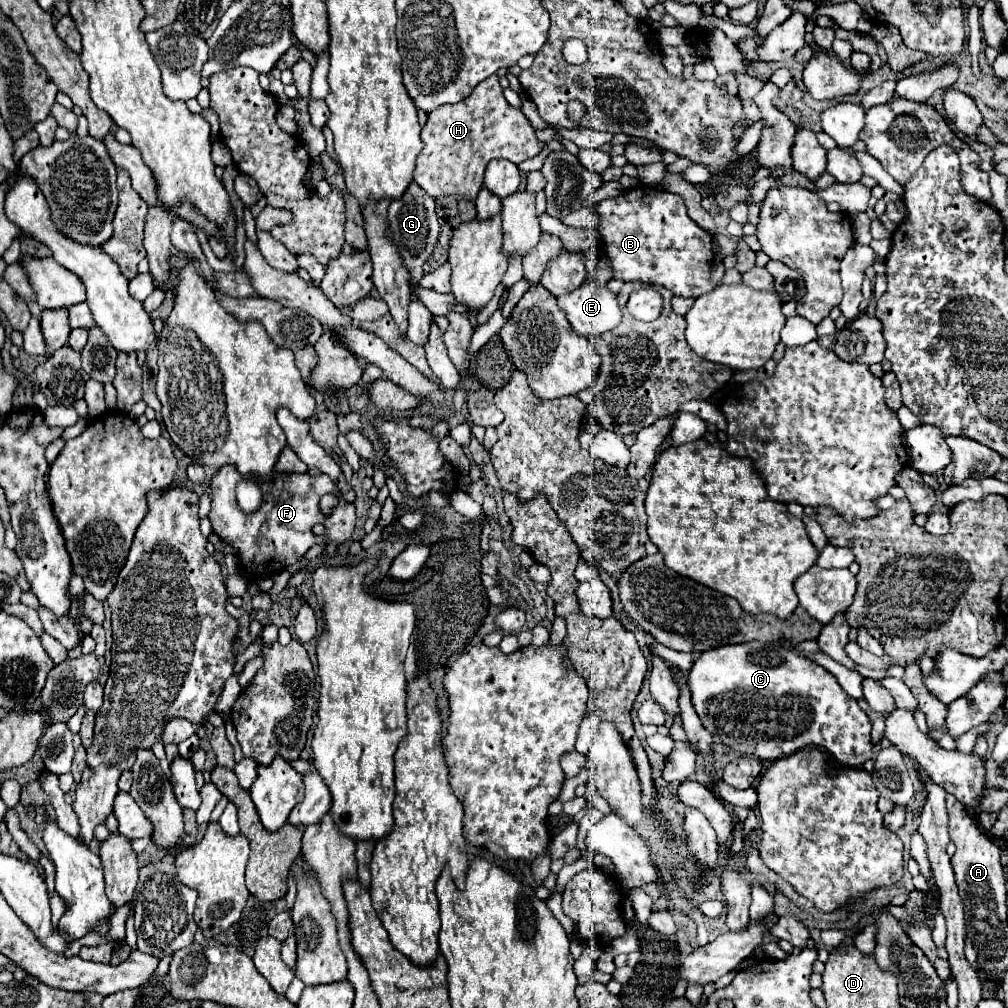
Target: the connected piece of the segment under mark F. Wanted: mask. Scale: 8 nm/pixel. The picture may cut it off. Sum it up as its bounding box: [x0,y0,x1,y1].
[210,467,356,581]

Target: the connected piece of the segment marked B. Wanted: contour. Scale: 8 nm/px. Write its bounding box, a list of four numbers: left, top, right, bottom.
[598,187,714,299]

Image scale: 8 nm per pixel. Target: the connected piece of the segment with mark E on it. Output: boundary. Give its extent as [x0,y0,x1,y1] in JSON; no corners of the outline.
[556,279,622,339]

